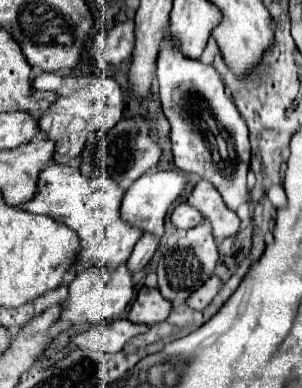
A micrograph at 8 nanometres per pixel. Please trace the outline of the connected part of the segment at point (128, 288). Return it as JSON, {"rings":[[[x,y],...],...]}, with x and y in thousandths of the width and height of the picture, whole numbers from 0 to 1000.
{"rings":[[[394,680],[381,696],[361,696],[361,701],[341,686],[281,691],[228,732],[228,763],[209,778],[202,825],[228,825],[242,835],[275,835],[275,830],[315,835],[341,825],[374,825],[414,804],[440,758],[447,758],[447,727],[421,680]]]}

